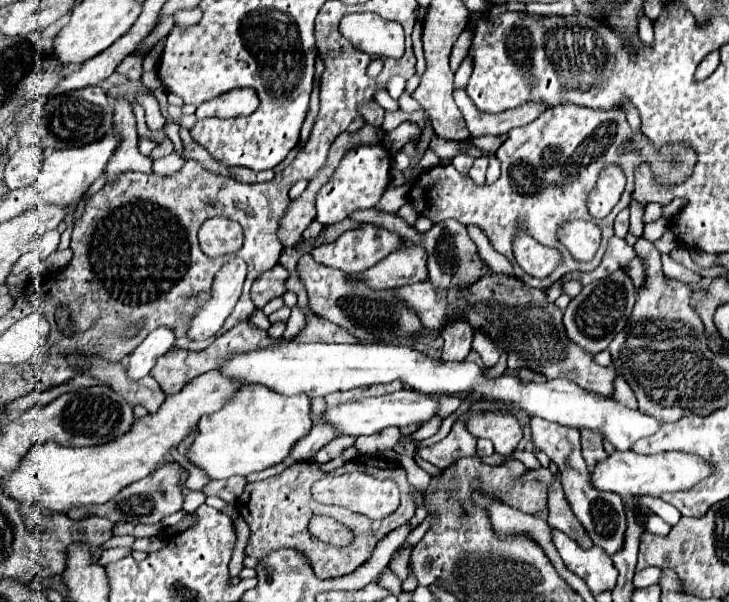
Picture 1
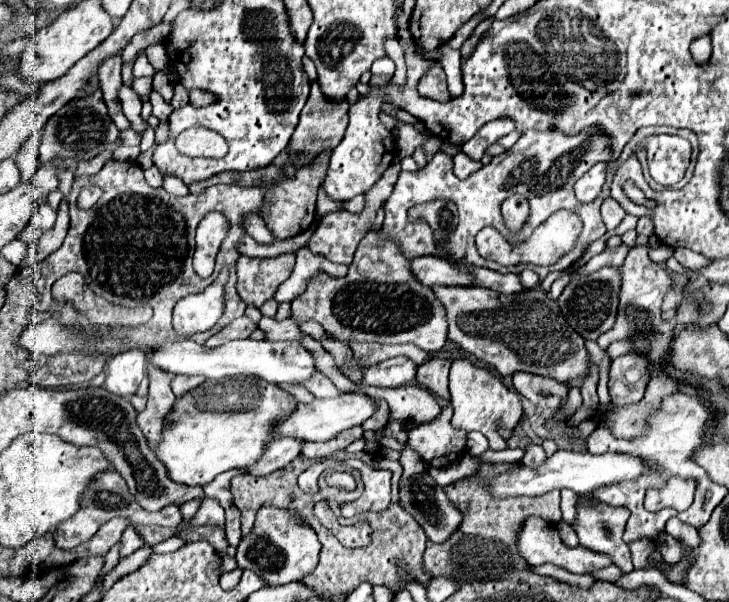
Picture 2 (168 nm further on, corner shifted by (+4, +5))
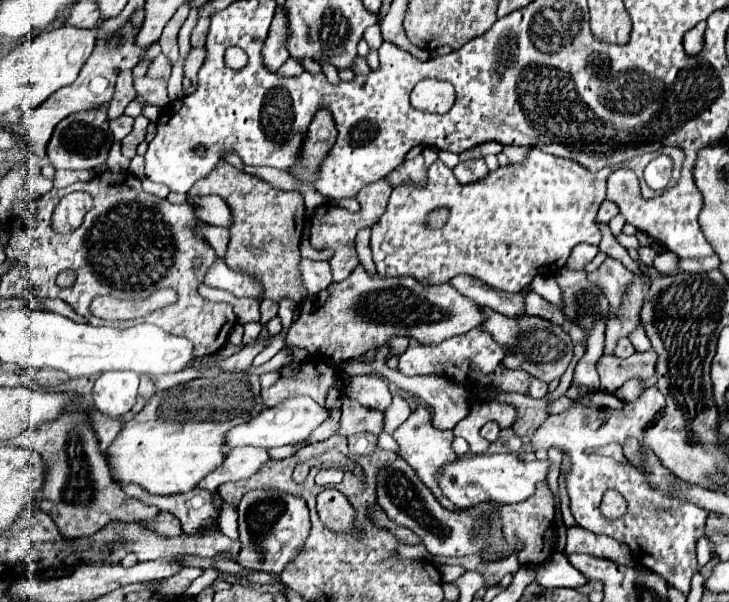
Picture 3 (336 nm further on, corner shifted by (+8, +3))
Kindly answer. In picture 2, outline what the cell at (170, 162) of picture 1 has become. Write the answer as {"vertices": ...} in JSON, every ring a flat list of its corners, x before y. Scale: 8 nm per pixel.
{"vertices":[[164,174,164,188,174,196,186,196,188,194,188,186,178,176,172,176,172,174]]}

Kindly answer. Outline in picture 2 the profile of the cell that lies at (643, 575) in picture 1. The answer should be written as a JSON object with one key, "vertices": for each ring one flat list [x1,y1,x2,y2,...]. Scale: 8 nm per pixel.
{"vertices":[[612,564,612,566,608,566,608,568,602,568,600,572,592,572,592,576,594,576,596,580,606,580,606,582,616,582,616,580,620,580,620,578,624,576,624,572,622,572,620,568,616,568,616,566]]}

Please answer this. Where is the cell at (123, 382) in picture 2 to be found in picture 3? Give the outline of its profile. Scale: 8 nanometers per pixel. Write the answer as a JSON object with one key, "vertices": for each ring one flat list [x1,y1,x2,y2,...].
{"vertices":[[104,372,92,390,92,404,98,412,120,418,136,404,138,374,132,372]]}

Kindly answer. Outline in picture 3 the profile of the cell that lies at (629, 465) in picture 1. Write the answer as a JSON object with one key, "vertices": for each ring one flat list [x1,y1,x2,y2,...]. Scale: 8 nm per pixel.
{"vertices":[[470,454,456,458,454,462,444,464,436,472,436,482,442,490,442,494,454,502,458,508,474,506,480,502,490,502,498,500,504,504,512,502,522,502,536,490,536,482,546,480,548,476,548,466,550,462,544,460,534,460,534,462,522,462,516,454]]}

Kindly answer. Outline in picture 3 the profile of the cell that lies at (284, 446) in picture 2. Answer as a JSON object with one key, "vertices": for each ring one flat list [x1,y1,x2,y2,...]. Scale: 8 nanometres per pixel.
{"vertices":[[254,446,234,448,224,456,224,462,214,472,204,476,196,484,196,488,206,488,208,492,214,492,224,482,236,482,236,480,250,478,268,460,270,458,268,458,266,450,254,448]]}

